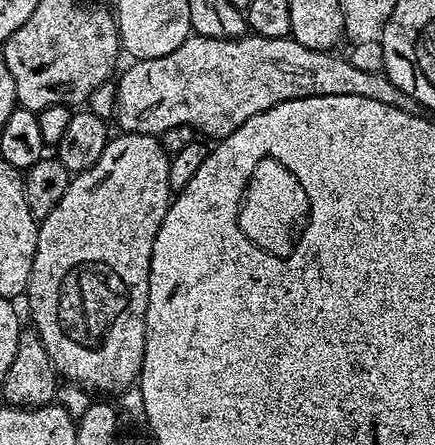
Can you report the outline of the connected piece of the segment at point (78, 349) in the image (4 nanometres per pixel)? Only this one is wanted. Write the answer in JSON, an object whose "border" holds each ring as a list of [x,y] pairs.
{"border":[[[124,132],[110,137],[107,148],[103,148],[103,156],[99,156],[96,164],[91,164],[87,172],[76,175],[70,181],[67,192],[63,192],[63,200],[51,208],[49,215],[40,219],[37,227],[37,247],[35,248],[35,260],[31,264],[31,276],[29,277],[29,314],[33,317],[32,329],[36,330],[39,340],[43,340],[43,348],[47,348],[47,356],[51,356],[53,367],[62,379],[70,383],[76,383],[88,392],[98,390],[98,395],[113,396],[116,392],[124,392],[130,389],[140,379],[141,365],[145,355],[145,317],[147,316],[147,304],[149,303],[149,269],[151,268],[151,252],[155,244],[155,236],[163,224],[163,216],[169,210],[171,191],[169,189],[169,160],[161,147],[160,137],[151,134],[127,134]]]}

